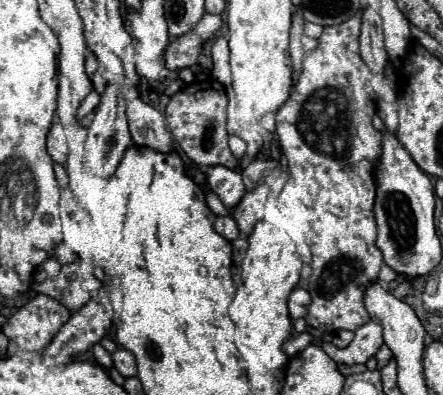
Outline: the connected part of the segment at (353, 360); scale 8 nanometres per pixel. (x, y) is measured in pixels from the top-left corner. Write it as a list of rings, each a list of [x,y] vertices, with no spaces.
[[[367,322],[355,330],[355,338],[347,348],[323,342],[323,350],[339,364],[365,364],[383,344],[383,332],[377,322]]]

